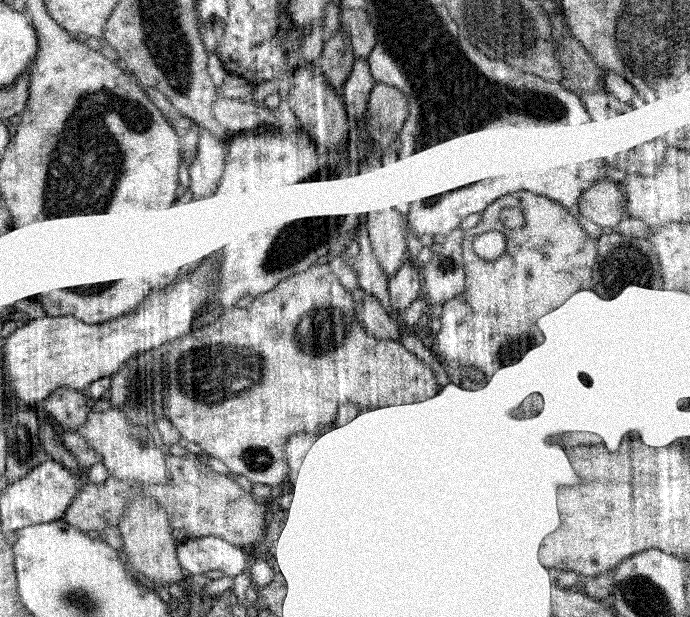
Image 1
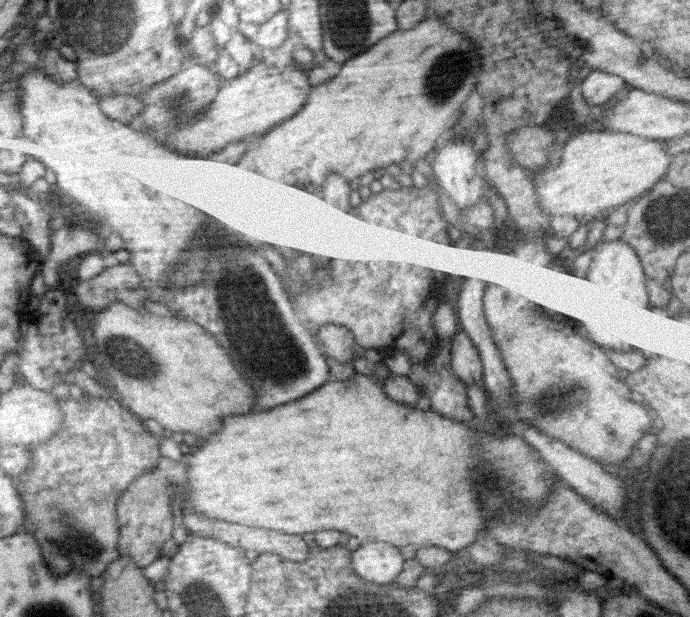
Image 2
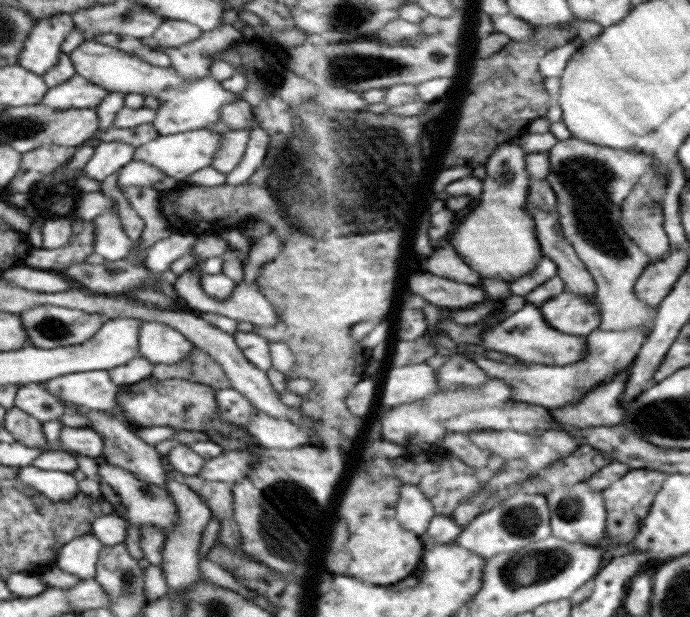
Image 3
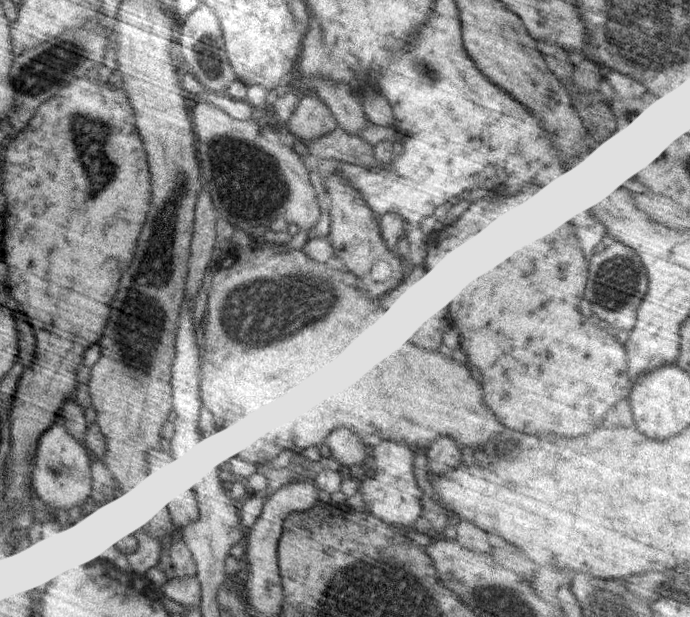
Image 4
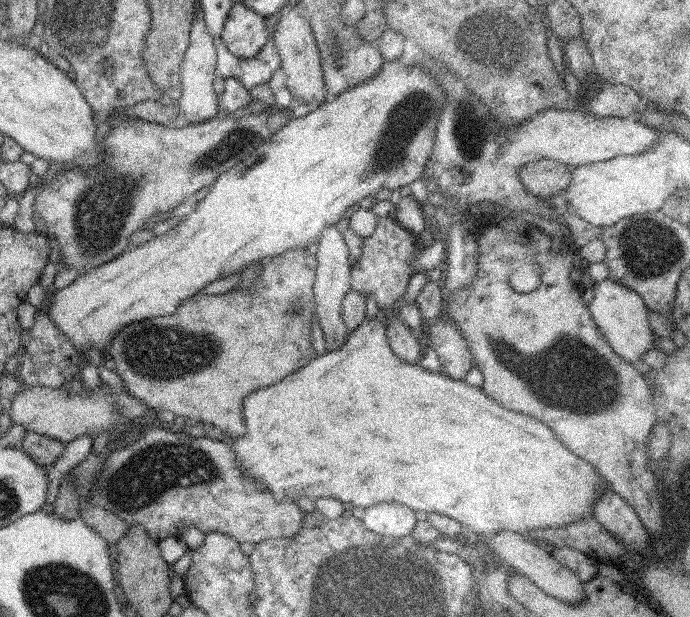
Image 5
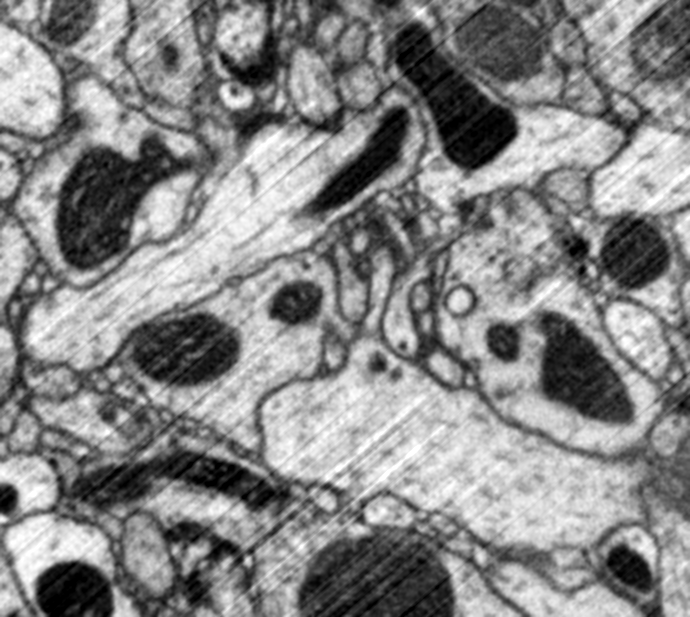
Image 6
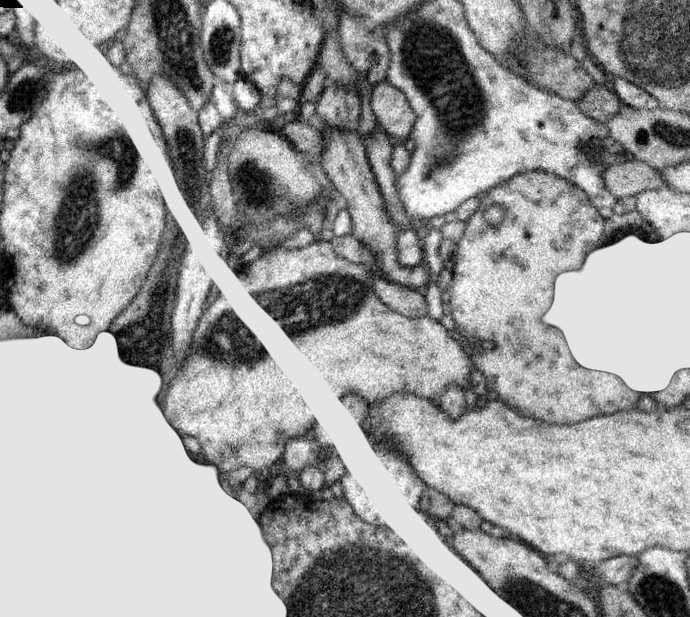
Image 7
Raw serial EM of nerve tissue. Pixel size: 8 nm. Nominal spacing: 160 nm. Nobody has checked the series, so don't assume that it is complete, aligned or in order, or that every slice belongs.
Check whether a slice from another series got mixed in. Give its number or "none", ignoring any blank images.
3

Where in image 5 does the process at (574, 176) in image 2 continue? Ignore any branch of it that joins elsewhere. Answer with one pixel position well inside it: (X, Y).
(604, 193)

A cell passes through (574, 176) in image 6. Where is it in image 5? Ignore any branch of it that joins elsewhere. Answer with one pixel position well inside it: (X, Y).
(544, 178)

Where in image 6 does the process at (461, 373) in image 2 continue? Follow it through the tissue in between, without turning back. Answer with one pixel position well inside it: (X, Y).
(441, 364)

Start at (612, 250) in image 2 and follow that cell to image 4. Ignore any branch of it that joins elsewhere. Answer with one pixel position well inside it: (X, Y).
(663, 401)

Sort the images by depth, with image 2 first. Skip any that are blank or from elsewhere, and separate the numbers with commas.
2, 5, 6, 1, 7, 4

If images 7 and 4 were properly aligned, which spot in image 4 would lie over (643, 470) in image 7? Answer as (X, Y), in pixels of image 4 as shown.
(639, 486)

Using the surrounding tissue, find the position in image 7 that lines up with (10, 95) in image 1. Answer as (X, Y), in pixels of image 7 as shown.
(8, 126)

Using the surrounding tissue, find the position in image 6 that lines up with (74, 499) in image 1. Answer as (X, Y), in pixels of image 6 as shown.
(72, 492)

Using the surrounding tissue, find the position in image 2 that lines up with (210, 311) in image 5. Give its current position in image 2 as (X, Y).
(203, 333)

